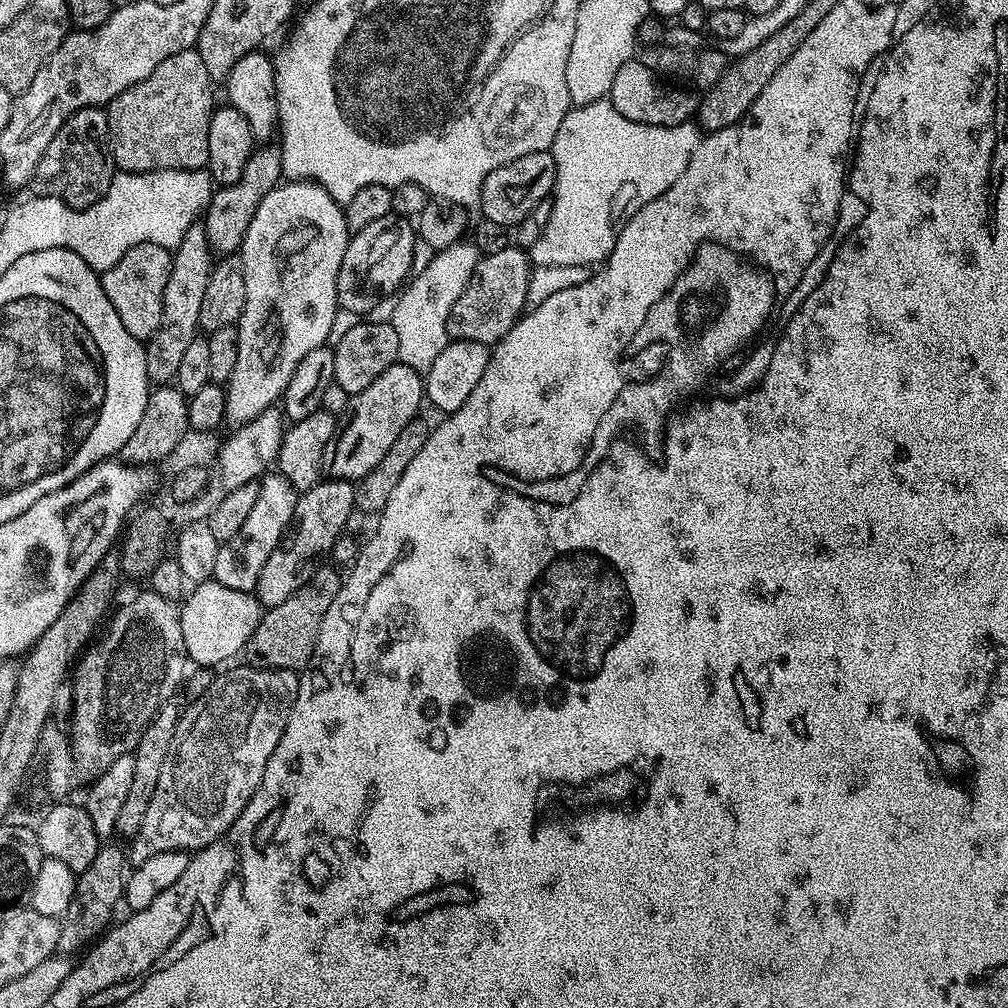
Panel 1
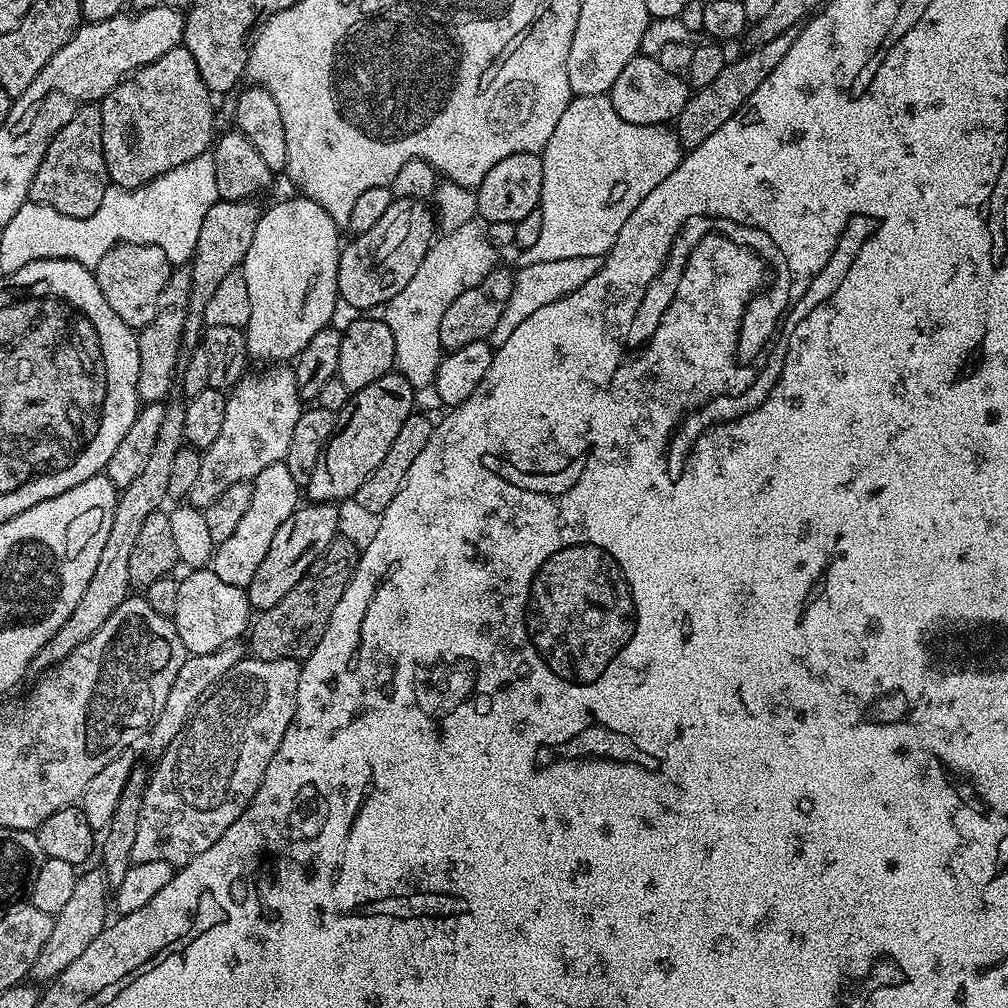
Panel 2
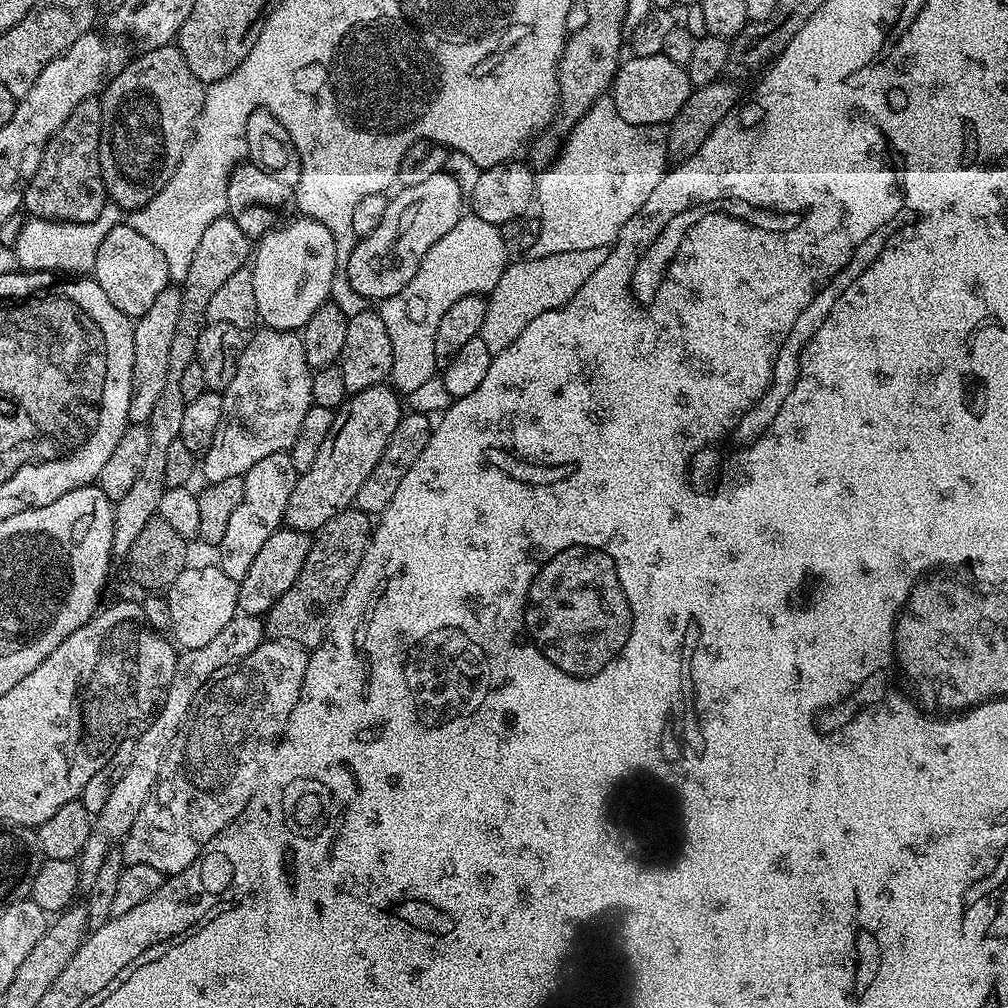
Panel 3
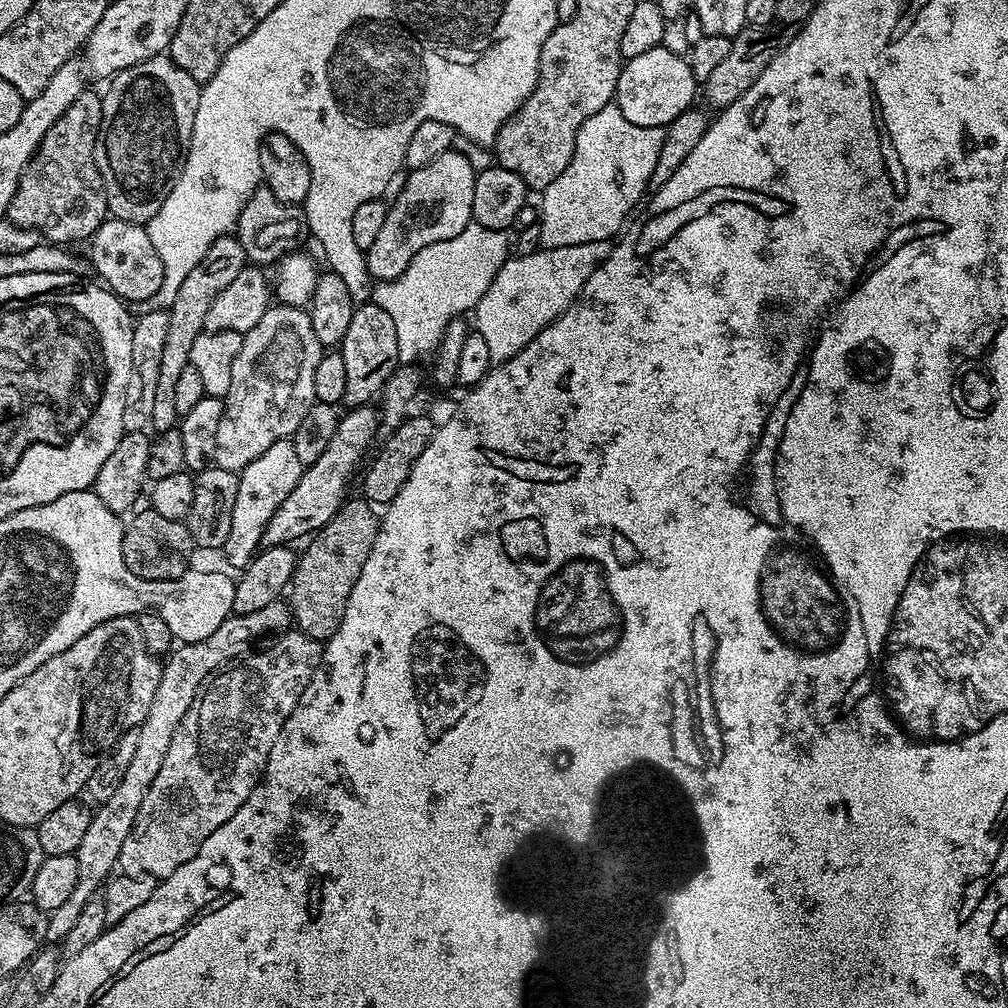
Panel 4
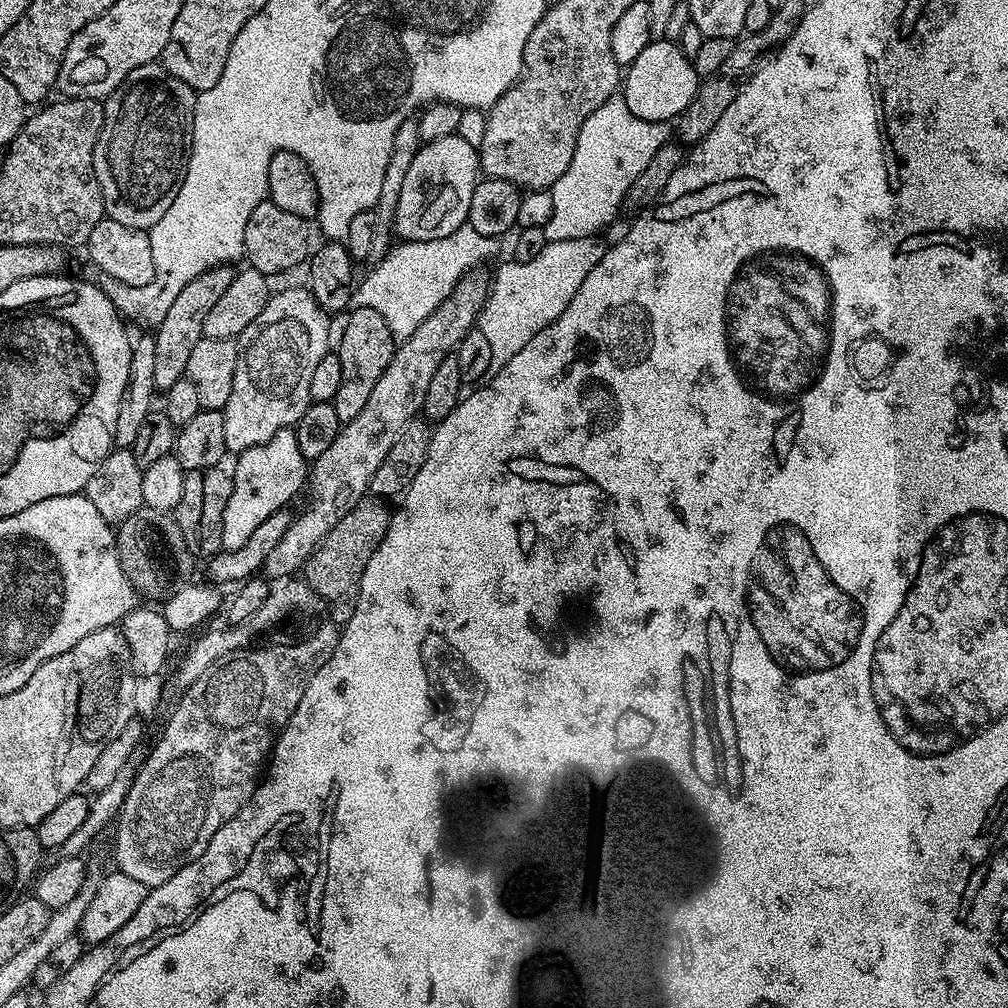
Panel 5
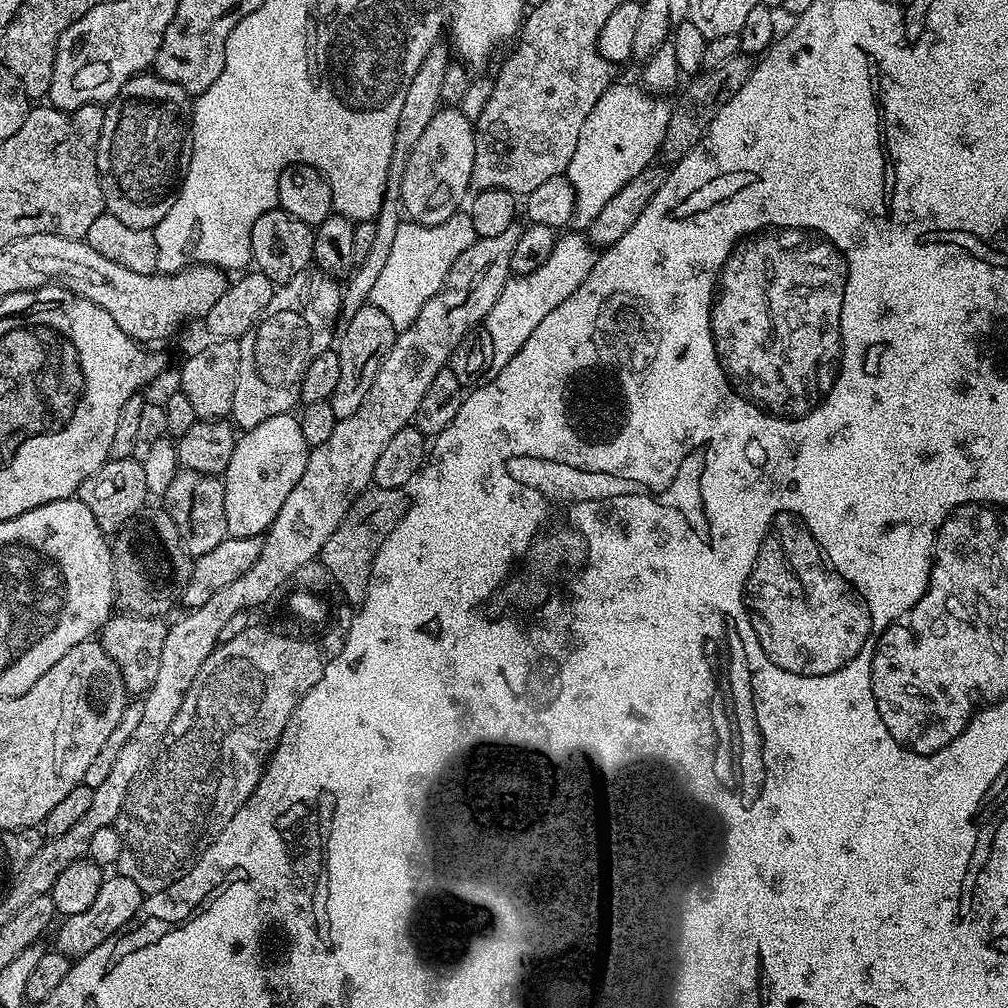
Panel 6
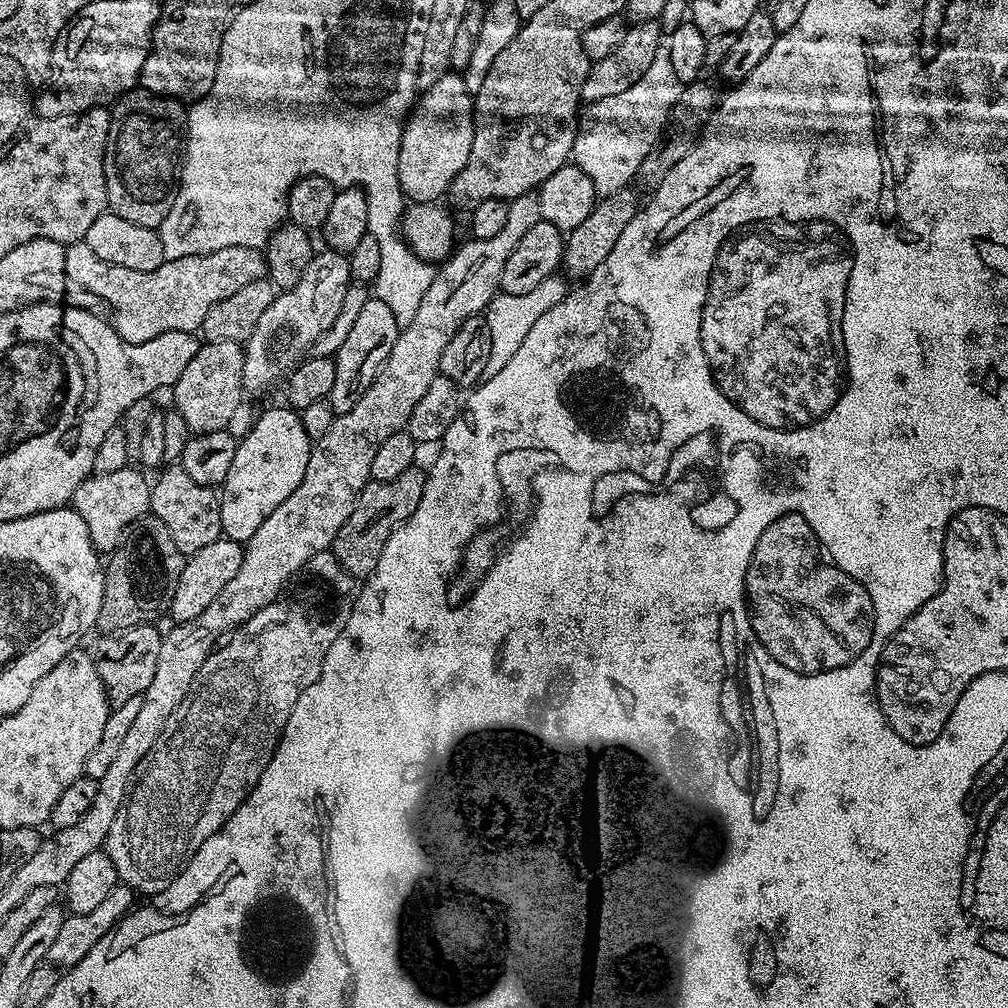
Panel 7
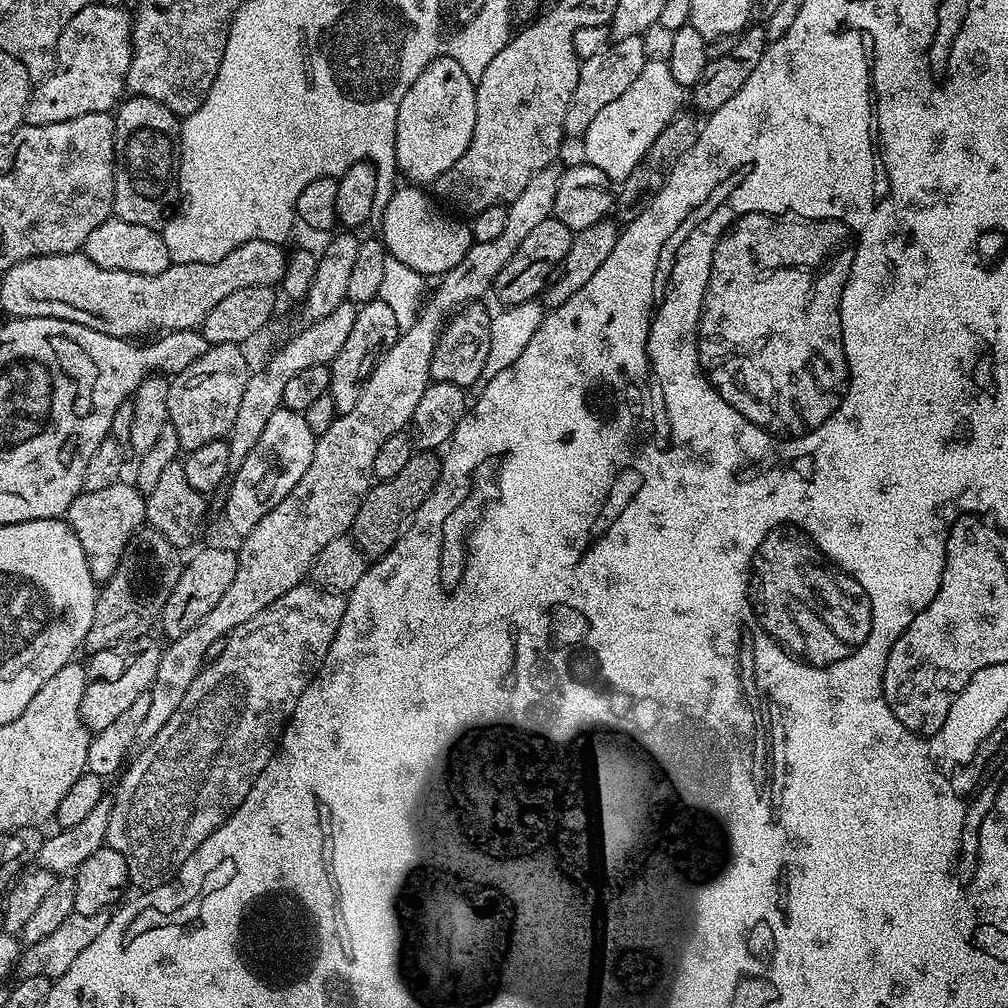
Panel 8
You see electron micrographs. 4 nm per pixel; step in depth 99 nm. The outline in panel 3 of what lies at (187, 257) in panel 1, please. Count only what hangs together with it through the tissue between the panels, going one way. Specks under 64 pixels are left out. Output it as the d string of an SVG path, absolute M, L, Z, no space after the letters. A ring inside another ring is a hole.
M170 286L154 298L154 303L146 314L135 321L134 366L132 367L132 393L128 418L132 424L147 425L157 399L162 395L162 386L166 386L166 374L170 370L170 338L174 338L174 329L178 327L178 314L182 310L180 288Z

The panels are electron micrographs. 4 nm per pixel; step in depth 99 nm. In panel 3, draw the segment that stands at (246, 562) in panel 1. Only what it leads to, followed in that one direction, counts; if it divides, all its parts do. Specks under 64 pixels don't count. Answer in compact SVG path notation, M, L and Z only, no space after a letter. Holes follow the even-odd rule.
M279 452L261 458L243 476L242 502L238 502L234 509L230 523L226 526L226 534L222 534L222 542L218 545L218 567L226 574L226 578L237 582L246 578L250 562L254 562L258 550L262 550L266 538L270 538L270 534L274 534L284 524L286 502L290 502L290 490L294 490L297 475L291 455Z

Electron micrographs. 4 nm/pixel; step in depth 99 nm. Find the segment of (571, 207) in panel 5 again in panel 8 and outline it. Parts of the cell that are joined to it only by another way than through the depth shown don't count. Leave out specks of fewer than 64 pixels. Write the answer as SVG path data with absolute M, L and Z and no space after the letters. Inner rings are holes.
M645 70L642 74L638 74L633 84L619 98L614 98L614 102L609 102L582 134L583 159L598 170L602 170L602 174L606 174L613 182L623 182L638 166L638 162L642 162L642 158L648 153L650 146L654 146L662 130L666 130L669 122L681 111L680 95L682 95L680 84L674 82L674 74L670 74L667 70L661 71L660 80L656 80L652 70Z

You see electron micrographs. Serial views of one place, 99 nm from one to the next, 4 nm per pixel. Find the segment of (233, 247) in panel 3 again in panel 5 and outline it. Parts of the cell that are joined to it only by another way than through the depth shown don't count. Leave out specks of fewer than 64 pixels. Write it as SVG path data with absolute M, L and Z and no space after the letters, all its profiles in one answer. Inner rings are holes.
M218 264L194 278L194 282L186 282L182 291L173 300L167 301L164 317L160 325L154 329L154 382L157 389L166 390L174 386L174 382L185 379L190 362L190 353L194 346L204 339L202 322L206 322L206 313L212 309L214 302L222 298L223 292L234 282L237 269L232 264Z

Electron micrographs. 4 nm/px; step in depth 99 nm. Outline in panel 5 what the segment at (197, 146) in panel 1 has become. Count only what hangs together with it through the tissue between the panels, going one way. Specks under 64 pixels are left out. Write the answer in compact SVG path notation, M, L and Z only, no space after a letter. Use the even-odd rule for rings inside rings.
M153 62L130 70L124 81L103 101L104 125L94 146L94 174L102 190L107 219L122 222L122 226L147 230L170 210L170 202L174 202L188 169L197 95L197 89L186 86L182 78L174 78L163 63Z

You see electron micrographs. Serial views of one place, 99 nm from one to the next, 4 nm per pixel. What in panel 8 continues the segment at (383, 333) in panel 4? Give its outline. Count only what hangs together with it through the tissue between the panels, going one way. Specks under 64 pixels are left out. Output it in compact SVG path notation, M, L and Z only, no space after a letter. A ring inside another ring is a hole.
M377 298L357 307L354 330L350 330L342 350L338 350L330 365L332 373L328 395L334 398L334 410L337 416L350 414L350 410L358 406L358 394L362 394L362 386L370 378L374 366L378 366L378 362L390 350L390 346L394 346L400 339L400 333L398 321L395 320L390 306L386 306L386 302Z

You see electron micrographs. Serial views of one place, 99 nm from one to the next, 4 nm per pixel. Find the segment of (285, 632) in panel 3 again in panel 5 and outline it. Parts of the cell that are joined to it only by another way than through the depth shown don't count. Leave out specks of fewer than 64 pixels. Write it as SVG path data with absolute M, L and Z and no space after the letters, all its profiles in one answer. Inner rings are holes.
M371 494L359 500L353 508L349 508L342 522L338 522L338 526L334 526L334 530L330 530L330 534L322 538L322 542L302 569L303 579L314 586L327 608L329 604L328 612L337 620L337 625L343 626L351 618L356 595L360 593L366 562L370 562L374 550L378 550L392 521L392 512L384 504L387 503L383 499Z

